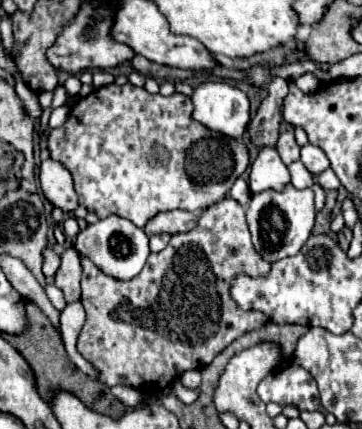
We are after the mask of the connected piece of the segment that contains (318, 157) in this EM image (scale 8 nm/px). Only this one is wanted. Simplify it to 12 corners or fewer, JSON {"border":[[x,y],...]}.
{"border":[[306,144],[302,158],[314,176],[330,168],[324,150]]}

